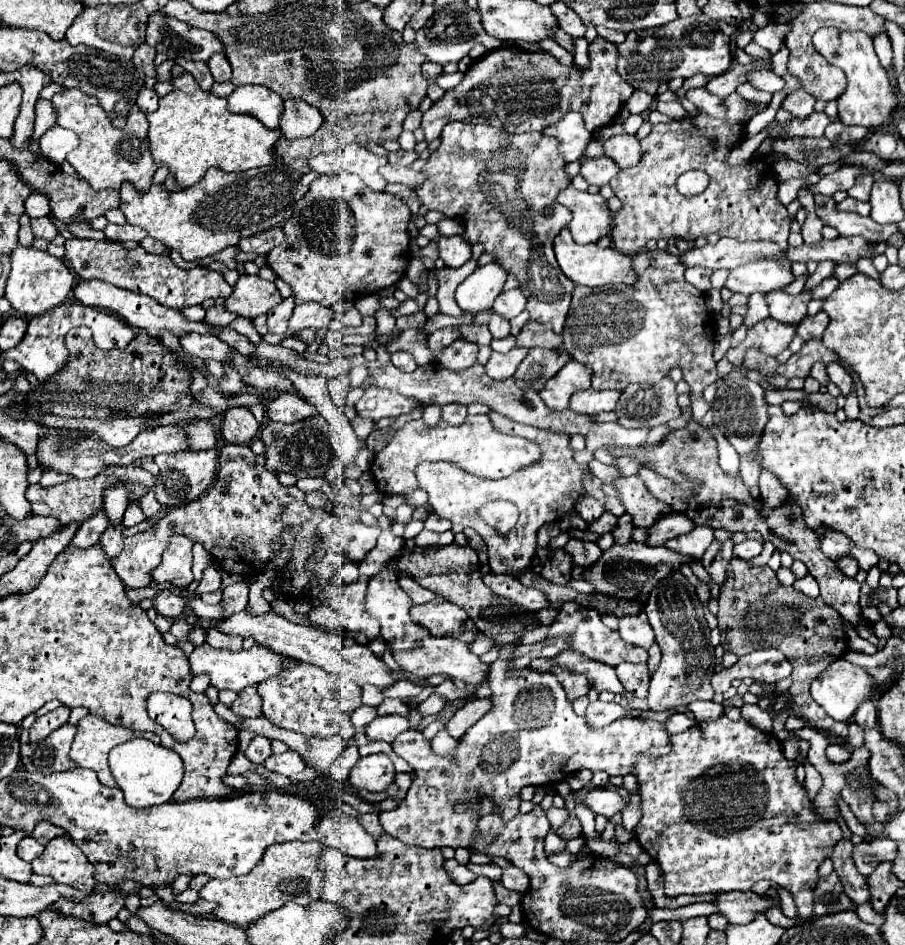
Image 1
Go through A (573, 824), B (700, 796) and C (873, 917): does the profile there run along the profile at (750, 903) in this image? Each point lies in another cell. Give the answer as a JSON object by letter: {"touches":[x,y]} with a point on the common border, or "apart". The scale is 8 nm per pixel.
{"A":"apart","B":{"touches":[737,890]},"C":"apart"}

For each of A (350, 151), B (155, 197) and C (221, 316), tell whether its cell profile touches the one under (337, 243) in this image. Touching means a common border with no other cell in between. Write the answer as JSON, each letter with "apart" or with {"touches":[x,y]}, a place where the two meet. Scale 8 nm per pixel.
{"A":{"touches":[357,175]},"B":{"touches":[294,207]},"C":"apart"}

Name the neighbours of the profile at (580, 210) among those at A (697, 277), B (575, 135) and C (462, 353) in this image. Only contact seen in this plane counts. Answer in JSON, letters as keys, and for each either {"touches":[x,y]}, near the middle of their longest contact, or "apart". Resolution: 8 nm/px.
{"A":"apart","B":"apart","C":"apart"}

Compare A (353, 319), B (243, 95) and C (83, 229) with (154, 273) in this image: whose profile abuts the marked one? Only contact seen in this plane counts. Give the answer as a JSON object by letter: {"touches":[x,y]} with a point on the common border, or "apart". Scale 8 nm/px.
{"A":"apart","B":"apart","C":{"touches":[91,238]}}

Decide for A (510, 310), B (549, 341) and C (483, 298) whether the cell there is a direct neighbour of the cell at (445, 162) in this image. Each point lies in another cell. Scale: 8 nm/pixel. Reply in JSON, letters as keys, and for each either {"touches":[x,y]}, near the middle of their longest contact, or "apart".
{"A":{"touches":[525,295]},"B":{"touches":[546,323]},"C":{"touches":[502,266]}}

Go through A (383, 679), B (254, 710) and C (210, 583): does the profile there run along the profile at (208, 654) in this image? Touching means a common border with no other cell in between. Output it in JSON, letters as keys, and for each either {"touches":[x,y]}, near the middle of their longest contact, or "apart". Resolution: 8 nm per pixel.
{"A":{"touches":[276,651]},"B":{"touches":[246,687]},"C":"apart"}

